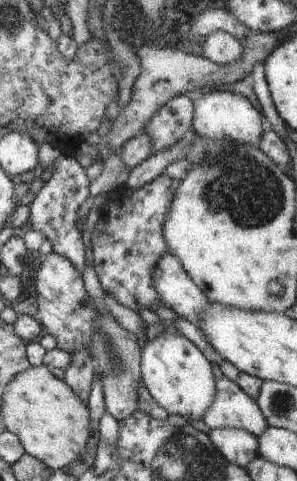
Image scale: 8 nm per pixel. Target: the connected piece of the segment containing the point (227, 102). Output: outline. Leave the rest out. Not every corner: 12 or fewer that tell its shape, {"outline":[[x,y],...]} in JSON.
{"outline":[[216,87],[193,105],[192,131],[259,147],[267,125],[246,97]]}

